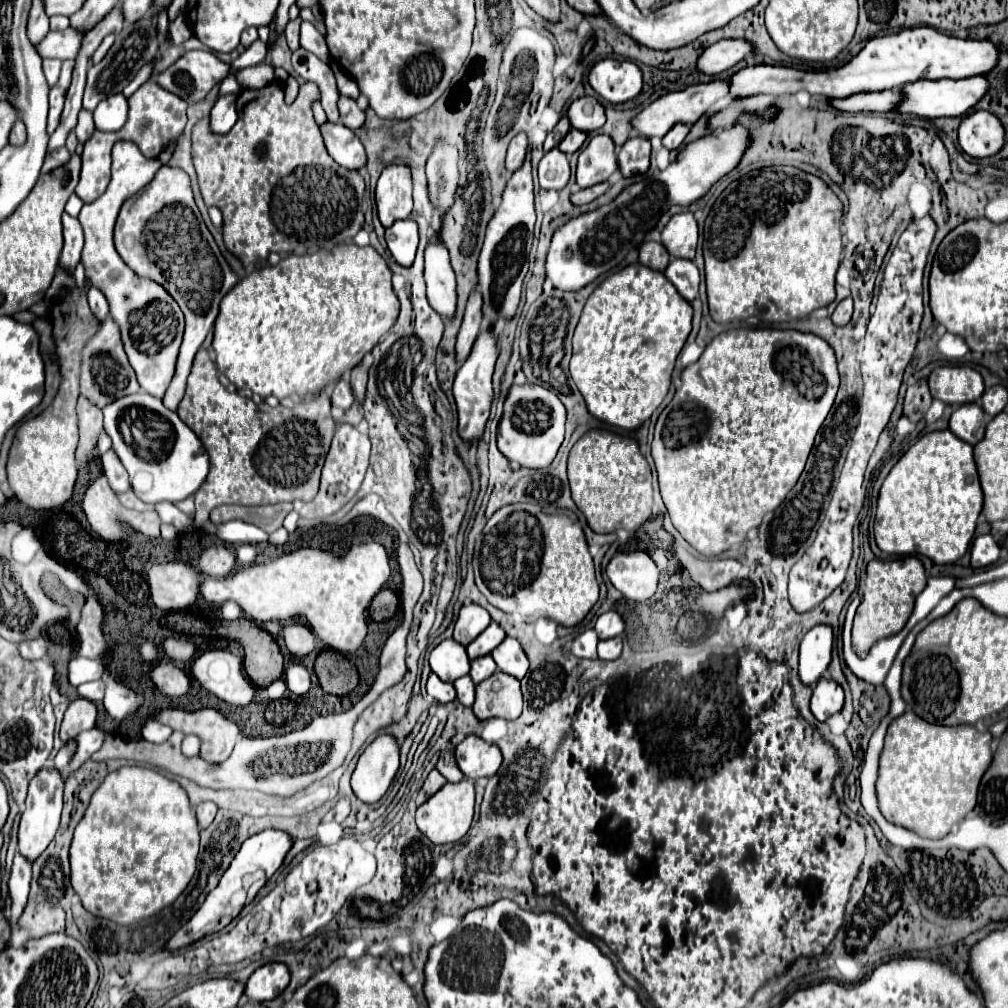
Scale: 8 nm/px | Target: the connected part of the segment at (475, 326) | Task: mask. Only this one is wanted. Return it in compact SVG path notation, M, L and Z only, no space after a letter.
M473 291L465 309L465 317L461 323L461 329L457 333L457 345L455 345L455 353L457 353L457 367L463 365L463 361L469 357L471 347L477 339L479 333L479 325L481 325L481 293Z

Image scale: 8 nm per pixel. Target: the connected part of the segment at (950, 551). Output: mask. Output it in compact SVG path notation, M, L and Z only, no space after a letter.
M949 429L923 435L885 477L875 515L877 547L891 555L927 555L945 565L961 559L975 533L983 507L973 447Z

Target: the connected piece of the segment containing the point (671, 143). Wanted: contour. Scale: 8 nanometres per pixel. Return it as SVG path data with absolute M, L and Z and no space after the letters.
M675 125L665 137L663 137L663 145L671 151L671 149L679 149L685 135L689 133L689 127L687 125Z

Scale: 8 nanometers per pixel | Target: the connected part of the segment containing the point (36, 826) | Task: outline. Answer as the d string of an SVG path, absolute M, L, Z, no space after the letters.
M53 767L41 769L41 773L37 773L37 777L29 785L27 809L23 811L21 823L19 823L19 847L17 847L17 851L29 863L33 863L47 849L47 845L53 841L53 835L59 827L61 807L63 807L63 779L61 779L61 773Z

